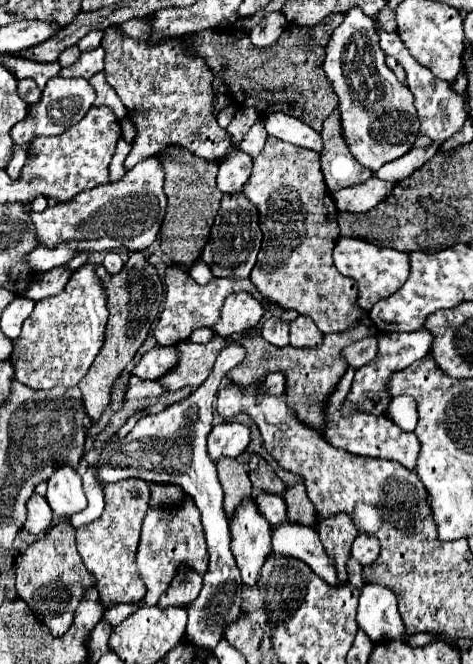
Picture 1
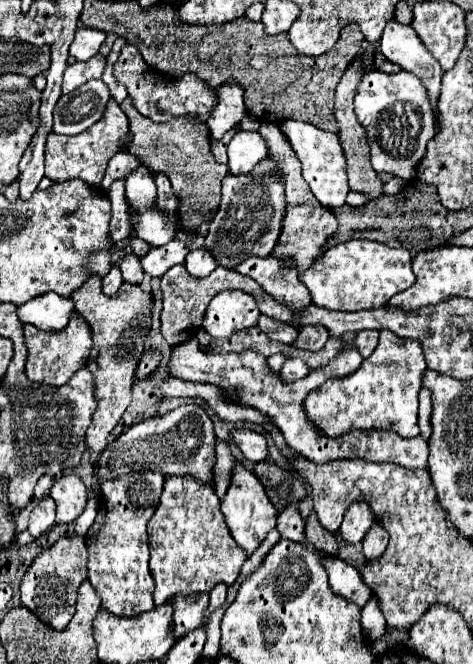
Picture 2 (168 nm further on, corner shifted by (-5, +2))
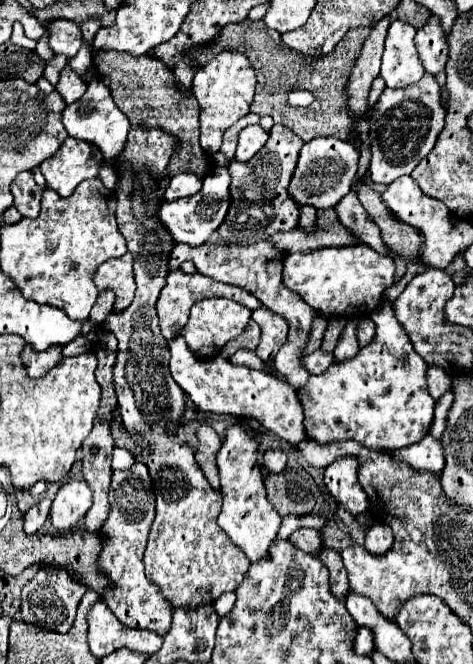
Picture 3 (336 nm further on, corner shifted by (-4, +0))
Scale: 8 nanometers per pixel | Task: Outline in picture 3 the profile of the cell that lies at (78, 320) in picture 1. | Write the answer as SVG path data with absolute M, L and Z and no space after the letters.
M29 345L23 349L23 367L27 369L29 377L43 377L49 373L63 357L61 357L61 347L49 347L47 351L35 353Z

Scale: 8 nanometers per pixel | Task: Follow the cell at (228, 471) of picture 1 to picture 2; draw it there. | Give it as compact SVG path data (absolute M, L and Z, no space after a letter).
M218 441L216 443L216 465L214 465L214 491L216 495L222 499L230 487L230 481L232 481L232 471L234 471L234 465L236 465L236 457L234 453L230 451L228 443L224 441Z

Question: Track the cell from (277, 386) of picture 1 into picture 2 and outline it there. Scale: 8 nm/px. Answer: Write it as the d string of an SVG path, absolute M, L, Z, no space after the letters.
M288 359L280 369L280 379L284 379L284 383L292 383L292 381L304 379L308 373L310 369L302 359Z

